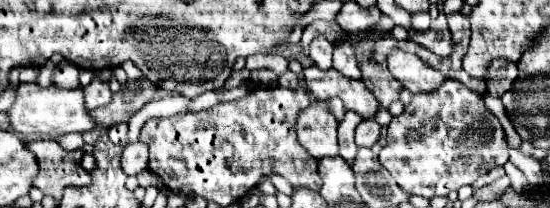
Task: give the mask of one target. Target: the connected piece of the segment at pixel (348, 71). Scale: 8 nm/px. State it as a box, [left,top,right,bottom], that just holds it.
[334,41,362,79]

